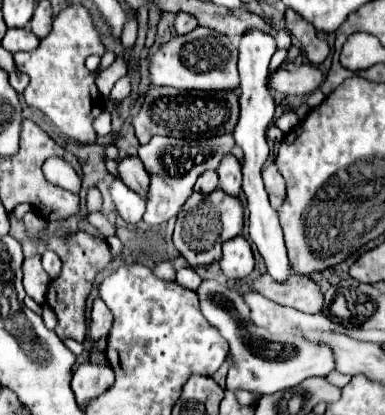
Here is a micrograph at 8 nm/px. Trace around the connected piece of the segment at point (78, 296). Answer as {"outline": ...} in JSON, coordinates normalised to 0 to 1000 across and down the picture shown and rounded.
{"outline":[[[192,559],[192,564],[177,564],[171,573],[130,573],[125,578],[125,598],[135,602],[140,593],[140,607],[156,617],[161,627],[161,660],[135,675],[130,684],[130,708],[119,713],[119,728],[125,737],[145,752],[151,761],[151,786],[145,786],[145,805],[161,814],[161,819],[197,819],[197,824],[218,824],[223,819],[223,718],[239,699],[239,684],[244,684],[244,670],[260,651],[270,651],[286,627],[291,627],[291,612],[281,602],[281,588],[255,573],[255,569],[234,569],[223,559]]]}

